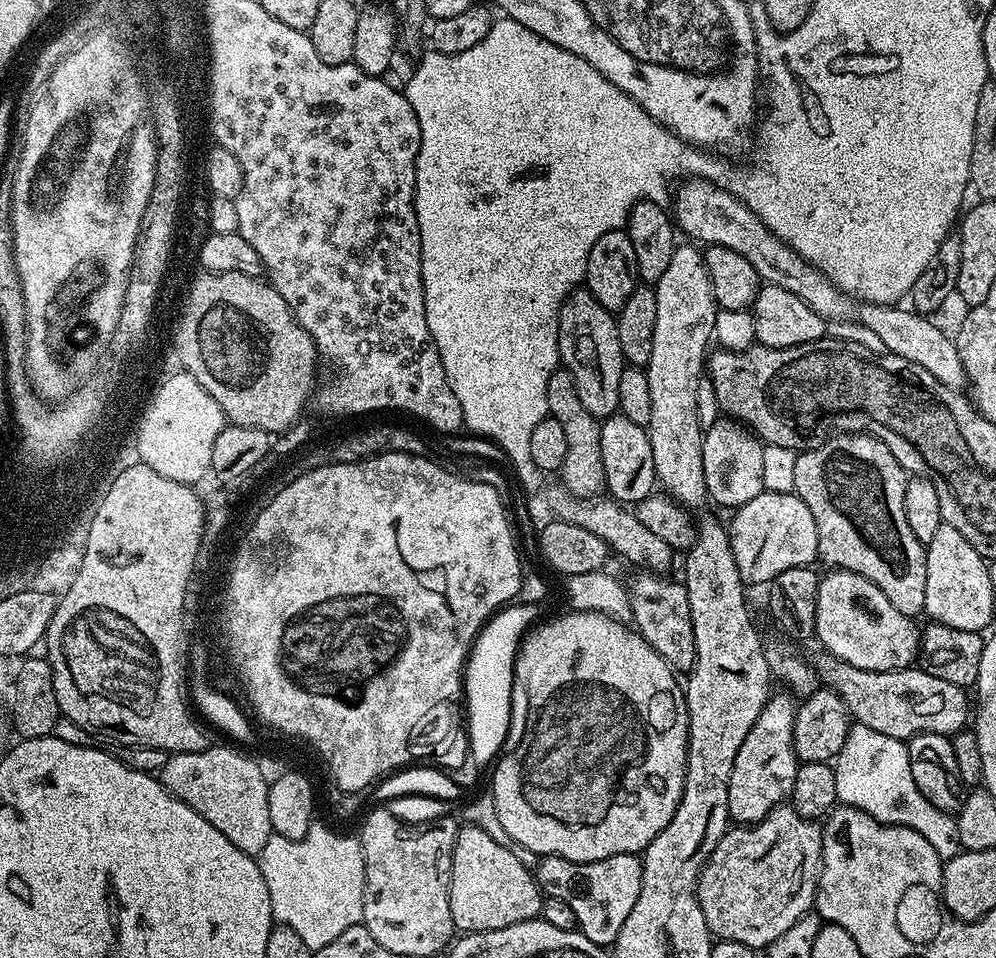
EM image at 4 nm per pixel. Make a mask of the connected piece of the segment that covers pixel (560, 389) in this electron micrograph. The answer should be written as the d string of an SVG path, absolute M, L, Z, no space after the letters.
M563 366L557 367L546 382L546 402L548 415L562 425L566 433L566 462L562 462L558 473L563 491L577 498L596 498L605 491L604 471L602 470L602 448L600 438L601 421L591 416L578 398L575 380Z

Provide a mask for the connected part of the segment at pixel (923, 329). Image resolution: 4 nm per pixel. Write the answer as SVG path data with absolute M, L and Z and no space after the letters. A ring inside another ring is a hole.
M857 303L855 319L859 327L868 328L876 335L876 343L881 349L887 350L893 356L906 358L906 362L914 362L922 366L922 370L930 370L942 386L953 390L963 389L966 384L966 370L962 360L958 358L956 341L951 335L947 336L936 324L931 324L927 315L909 310L904 306L890 304ZM884 347L884 348L883 348Z

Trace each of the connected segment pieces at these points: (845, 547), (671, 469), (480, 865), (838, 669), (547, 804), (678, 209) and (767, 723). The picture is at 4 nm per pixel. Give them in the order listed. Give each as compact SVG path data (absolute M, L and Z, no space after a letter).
M836 434L820 443L801 451L794 462L794 492L814 516L819 563L828 564L824 566L832 570L845 568L854 574L862 574L862 578L870 578L870 582L890 598L894 610L919 617L926 602L926 558L925 545L914 538L910 522L906 522L904 490L909 477L888 447L873 436Z
M681 243L674 250L674 258L670 258L666 271L654 287L658 298L658 318L654 322L654 350L650 350L650 362L646 365L650 382L650 422L646 426L650 450L654 450L654 470L659 487L677 504L696 510L703 500L709 499L709 495L702 470L704 432L699 424L695 398L699 380L706 368L706 357L710 352L708 340L710 344L714 336L714 318L718 311L712 283L704 265L704 252L691 243Z
M461 827L454 842L450 878L453 929L460 934L489 932L537 919L542 912L542 889L528 866L481 829Z
M820 654L814 660L814 667L819 676L819 683L827 691L836 692L838 698L848 708L849 717L855 723L868 726L878 730L881 734L890 735L891 738L905 742L913 736L929 732L930 734L942 734L946 737L953 737L957 732L965 731L967 722L970 720L970 696L965 689L954 686L954 682L942 682L942 678L934 678L934 674L926 674L919 666L899 668L893 672L871 672L862 670L858 666L850 666L850 662L842 662L836 656Z
M566 612L565 616L556 616L545 624L537 623L520 642L520 651L516 654L514 680L519 687L520 684L524 687L524 700L528 703L528 721L524 724L524 733L521 734L520 741L511 745L512 752L505 751L495 761L491 769L493 772L490 793L506 834L510 834L514 842L520 843L528 853L537 857L561 856L581 864L610 858L623 852L640 854L667 826L670 818L674 818L674 810L682 798L688 757L688 707L684 701L684 688L681 681L680 684L676 681L678 676L674 669L627 623L620 623L600 612Z
M688 178L683 183L677 192L675 189L670 212L674 217L675 227L683 235L685 232L689 241L699 242L704 246L726 246L728 250L742 254L742 258L746 258L746 262L754 266L765 285L776 284L782 290L790 290L790 294L802 298L802 302L806 302L806 306L810 306L810 310L814 310L826 322L841 319L839 316L843 314L846 303L844 293L839 292L818 269L811 268L797 252L790 250L786 242L770 234L770 230L766 230L766 226L737 196L709 180Z
M787 691L769 695L758 722L750 726L738 754L734 754L734 770L730 770L728 783L728 815L737 825L756 824L791 797L796 781L798 761L792 749L792 731L798 707L797 701Z

